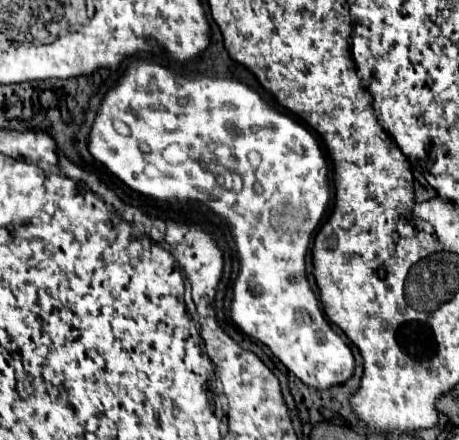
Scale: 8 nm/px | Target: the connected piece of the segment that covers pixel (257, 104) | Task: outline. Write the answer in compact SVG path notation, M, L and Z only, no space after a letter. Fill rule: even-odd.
M137 60L129 66L129 70L123 74L121 82L107 92L107 96L101 102L99 114L95 118L95 124L91 128L91 136L89 136L89 152L103 162L115 176L119 176L129 188L153 196L157 200L193 200L193 202L203 202L207 204L215 214L219 214L223 220L229 222L233 236L237 240L237 250L239 250L239 260L241 260L241 270L239 276L235 280L233 286L233 304L231 304L231 318L233 322L251 338L263 342L303 384L315 388L315 390L327 390L331 386L343 384L345 380L351 378L353 374L353 366L355 366L355 358L349 350L349 346L341 340L341 336L337 336L323 310L319 300L315 298L315 294L311 292L311 286L305 278L305 254L309 248L309 240L313 230L319 226L325 208L329 204L331 198L331 182L329 182L329 164L327 158L321 150L321 146L317 144L317 138L301 124L297 122L293 116L289 116L283 110L275 110L277 106L273 102L269 102L265 96L261 96L257 90L249 88L247 84L235 80L235 78L209 78L209 76L201 76L201 74L177 74L171 68L165 68L161 64L149 62L149 60Z

